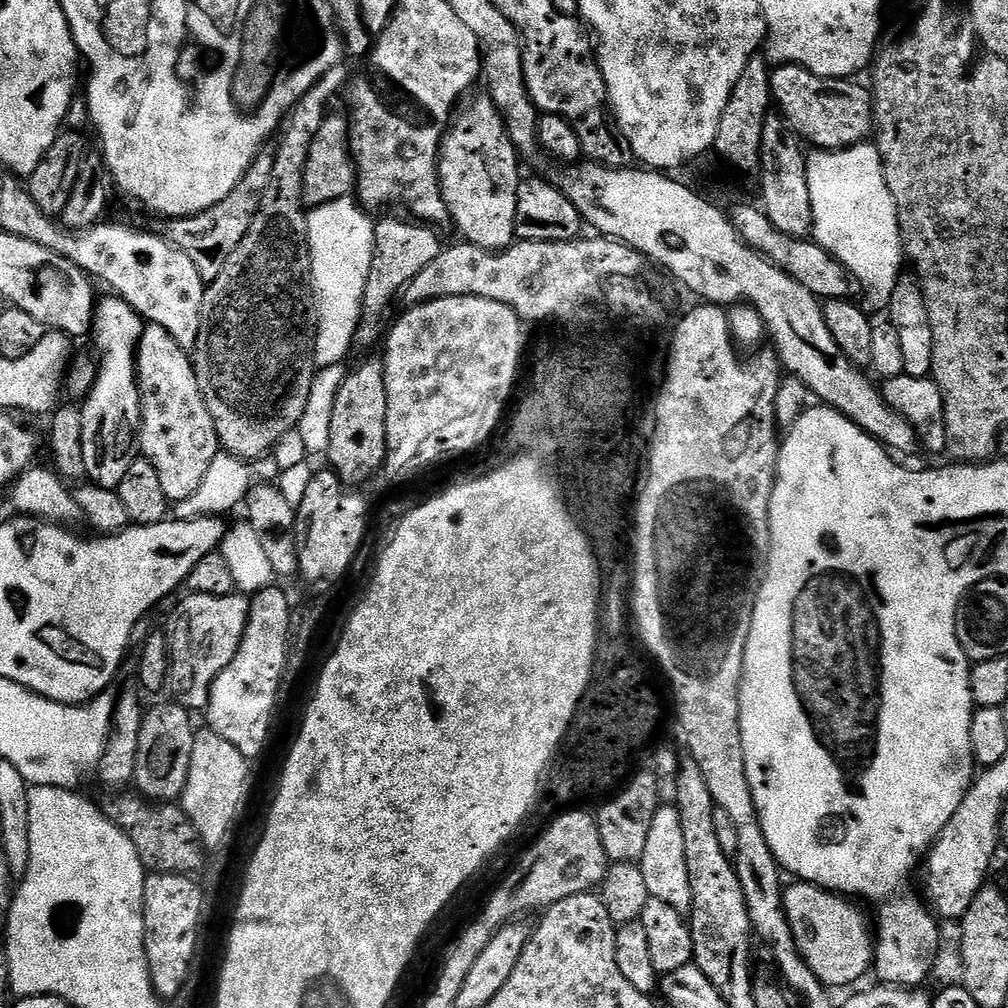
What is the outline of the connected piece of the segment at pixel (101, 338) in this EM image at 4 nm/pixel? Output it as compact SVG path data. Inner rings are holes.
M104 297L97 303L90 332L100 354L95 380L91 381L83 401L78 429L85 477L100 488L115 490L130 470L134 445L140 430L140 386L136 379L136 354L146 327L143 317L125 300Z

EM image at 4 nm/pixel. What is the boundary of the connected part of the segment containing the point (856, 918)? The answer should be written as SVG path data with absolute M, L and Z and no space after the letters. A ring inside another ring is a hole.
M815 882L805 883L803 887L802 951L806 966L810 966L814 974L818 974L824 987L829 990L858 983L868 971L873 971L874 968L874 928L870 923L869 913L867 916L859 908L861 907L859 903ZM868 920L870 925L868 925Z

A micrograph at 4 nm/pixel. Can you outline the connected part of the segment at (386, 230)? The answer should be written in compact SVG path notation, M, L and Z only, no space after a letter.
M390 218L375 225L370 275L363 291L363 310L353 339L357 349L368 348L383 339L386 330L384 318L390 304L442 250L442 244L431 227L410 222Z

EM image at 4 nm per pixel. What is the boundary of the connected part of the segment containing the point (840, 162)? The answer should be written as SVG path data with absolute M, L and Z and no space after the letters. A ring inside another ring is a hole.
M865 142L862 144L854 144L852 147L843 148L840 151L816 150L813 151L812 154L813 156L809 155L807 157L809 202L812 207L812 226L810 229L811 239L836 259L859 287L860 284L864 287L865 294L872 296L874 303L880 304L880 306L887 305L889 298L892 297L892 288L896 285L897 280L899 280L902 275L900 263L903 265L906 257L904 255L904 245L900 243L900 217L896 210L894 198L890 194L890 190L884 181L884 168L880 164L880 151L876 149L875 143Z

